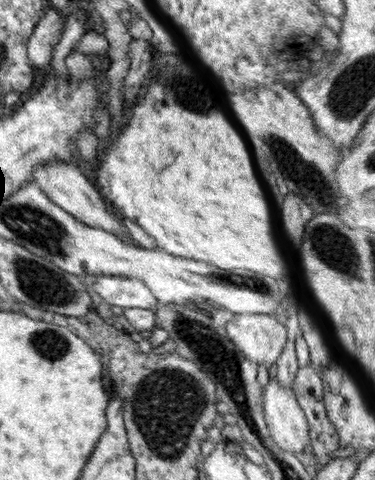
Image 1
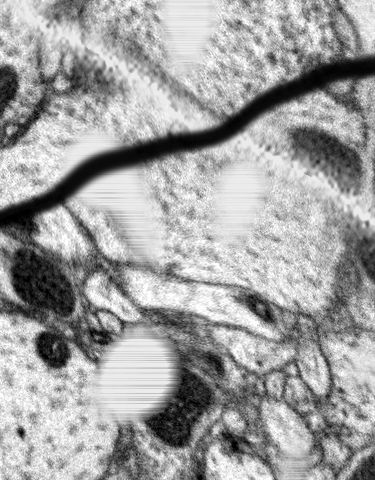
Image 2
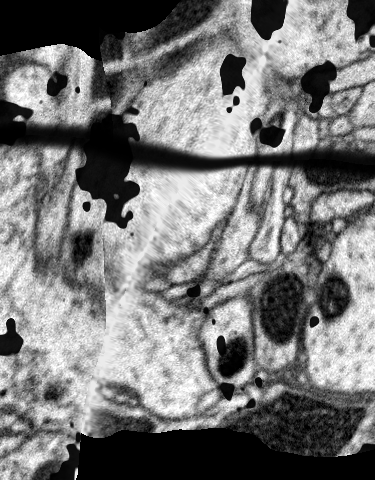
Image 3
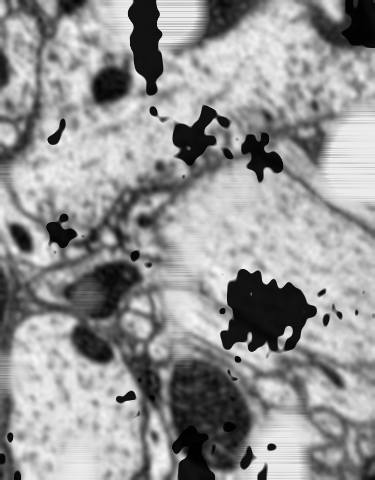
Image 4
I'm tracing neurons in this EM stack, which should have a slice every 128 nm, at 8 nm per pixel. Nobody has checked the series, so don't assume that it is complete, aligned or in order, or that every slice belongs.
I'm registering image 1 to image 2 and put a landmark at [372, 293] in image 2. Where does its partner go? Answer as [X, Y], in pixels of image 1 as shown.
[345, 287]

